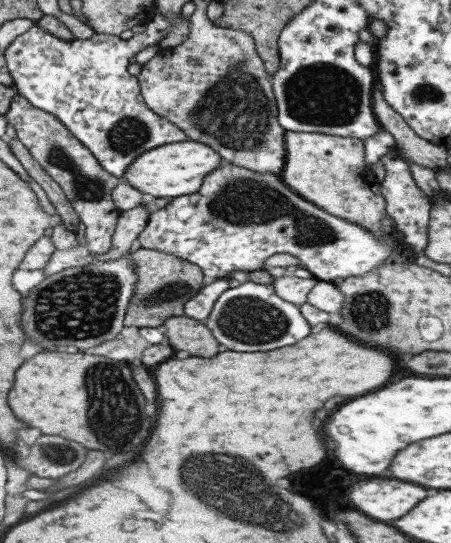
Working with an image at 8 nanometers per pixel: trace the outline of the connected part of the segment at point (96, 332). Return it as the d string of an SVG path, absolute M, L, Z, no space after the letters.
M135 243L130 251L117 259L94 260L83 267L68 267L44 276L22 299L20 329L24 331L24 341L38 343L42 349L50 351L76 347L86 349L88 353L88 349L114 339L124 327L123 318L137 283L134 266L130 262L130 252L137 248Z

